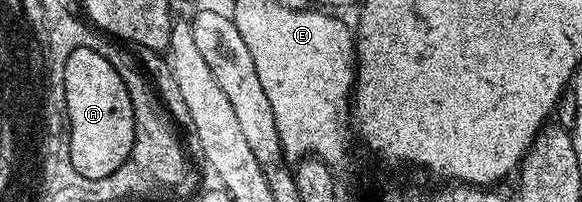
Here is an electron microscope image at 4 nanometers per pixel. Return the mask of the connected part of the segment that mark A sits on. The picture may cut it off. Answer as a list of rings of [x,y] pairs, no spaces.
[[[78,47],[74,49],[72,54],[70,54],[69,59],[65,63],[65,107],[64,110],[66,112],[66,128],[68,130],[68,144],[70,145],[70,153],[68,154],[68,158],[72,160],[72,168],[74,170],[77,170],[78,173],[83,175],[83,177],[88,178],[102,178],[106,177],[107,174],[114,173],[116,169],[118,169],[120,166],[122,166],[124,163],[129,162],[131,153],[132,153],[132,142],[134,141],[134,109],[130,105],[130,93],[126,93],[126,85],[122,81],[122,77],[120,76],[120,67],[117,66],[117,64],[112,64],[110,60],[107,59],[106,56],[103,55],[103,50],[94,48],[94,47]]]

